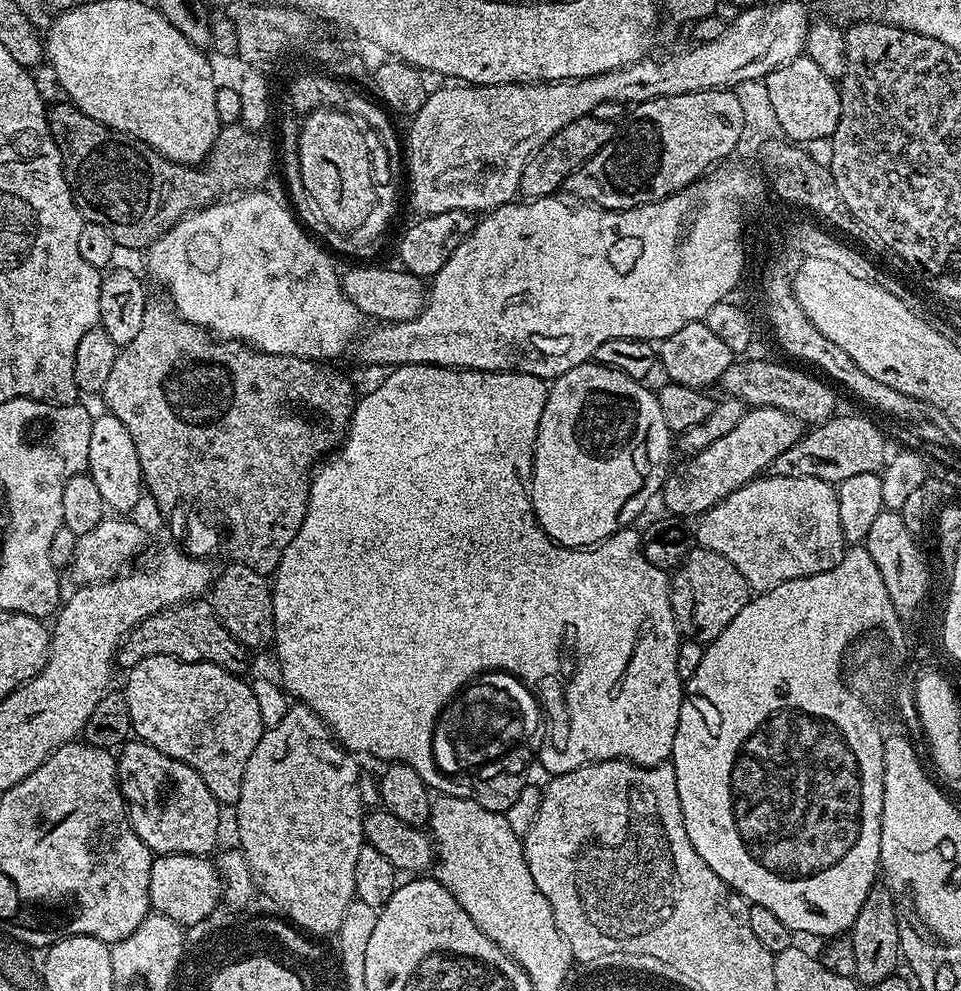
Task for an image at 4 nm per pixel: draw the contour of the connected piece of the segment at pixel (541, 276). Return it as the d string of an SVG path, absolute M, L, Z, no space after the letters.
M716 166L707 174L695 180L694 183L686 185L682 190L678 190L674 194L670 194L665 200L659 200L653 204L643 204L637 208L625 208L623 212L610 212L601 210L591 204L583 202L569 202L567 199L560 200L559 195L544 196L541 200L528 200L527 202L513 202L511 204L503 204L501 208L494 208L491 212L483 217L484 220L475 225L469 236L460 243L458 250L454 250L454 254L450 254L450 258L446 262L446 266L442 266L442 270L438 270L436 276L431 277L430 287L426 292L424 309L412 320L402 320L399 322L388 322L383 326L376 326L373 332L365 331L359 337L360 344L360 360L364 364L388 364L387 366L399 366L401 364L429 364L430 366L438 366L440 368L473 368L479 372L525 372L531 376L537 376L539 380L551 382L557 376L566 374L566 370L570 370L579 364L589 363L595 357L598 346L602 346L602 342L610 342L614 338L630 338L631 340L647 340L649 342L659 342L670 338L670 334L674 334L678 330L682 330L682 326L686 326L695 320L703 321L704 315L712 309L718 302L729 299L736 288L736 283L740 280L740 275L744 272L744 215L752 212L764 200L764 188L766 192L766 180L759 171L751 172L748 168L724 168L728 166Z

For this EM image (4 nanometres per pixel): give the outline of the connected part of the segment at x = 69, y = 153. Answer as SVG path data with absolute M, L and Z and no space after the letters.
M71 102L56 104L47 109L50 134L62 154L64 177L72 191L74 202L80 215L90 224L101 224L110 230L110 238L121 249L147 249L166 228L186 215L188 205L188 172L185 165L167 160L160 152L155 152L148 144L128 136L124 132L114 130L86 114L82 114Z

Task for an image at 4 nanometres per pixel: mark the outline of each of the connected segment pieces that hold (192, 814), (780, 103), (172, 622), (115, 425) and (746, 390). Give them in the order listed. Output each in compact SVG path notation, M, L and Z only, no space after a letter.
M129 742L118 752L118 775L120 792L128 806L128 821L132 829L142 838L142 842L156 856L208 856L220 836L220 812L222 805L216 801L214 794L206 790L206 782L188 764L178 762L162 750L143 742Z
M807 54L778 66L764 77L763 82L778 123L789 141L808 146L811 140L827 141L831 138L840 117L840 90L837 81L822 74L822 69Z
M197 598L178 604L174 608L163 608L158 614L146 618L124 639L118 653L121 669L133 668L142 658L173 656L182 662L210 662L222 666L228 672L247 673L249 649L234 639L230 630L220 624L215 608L207 599Z
M97 415L92 422L86 472L98 485L105 509L112 511L113 508L116 514L132 514L140 504L140 495L143 497L146 492L138 449L134 446L134 438L130 438L130 430L126 430L126 425L117 416L103 415Z
M744 360L734 362L718 381L729 397L740 400L752 408L777 408L796 416L805 425L815 426L831 420L836 408L836 396L820 380L808 372L799 372L788 364L775 364L772 360Z

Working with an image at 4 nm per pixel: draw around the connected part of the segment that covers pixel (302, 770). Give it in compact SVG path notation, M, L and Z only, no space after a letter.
M299 702L293 703L289 707L286 718L278 722L278 726L268 728L264 737L254 746L254 754L250 754L250 762L246 762L246 774L242 774L242 794L238 802L234 805L236 812L236 832L240 835L238 847L248 860L248 867L252 869L255 879L264 887L264 892L275 903L277 909L287 909L287 919L291 921L297 929L305 933L313 932L316 936L335 937L336 932L342 926L342 918L346 915L346 906L356 894L354 886L354 865L358 862L358 854L361 848L365 847L364 839L364 817L366 807L360 801L360 768L356 765L357 757L343 747L339 740L332 735L331 728L325 724L324 719L314 710L310 710L306 705Z

